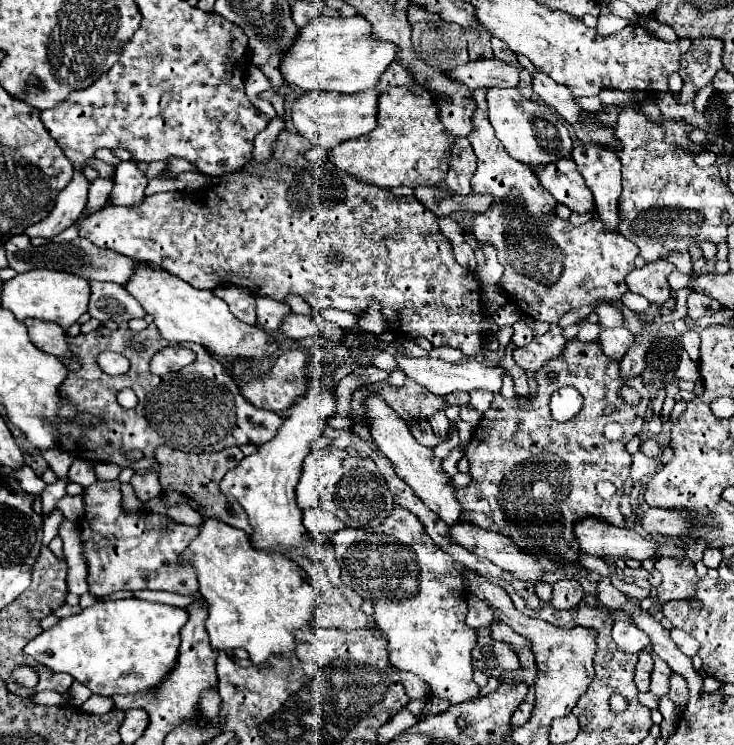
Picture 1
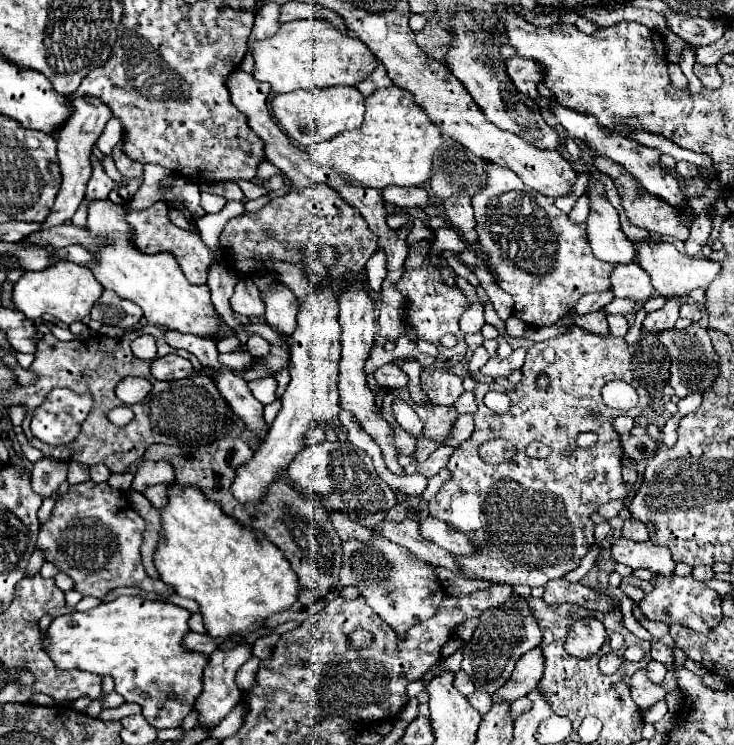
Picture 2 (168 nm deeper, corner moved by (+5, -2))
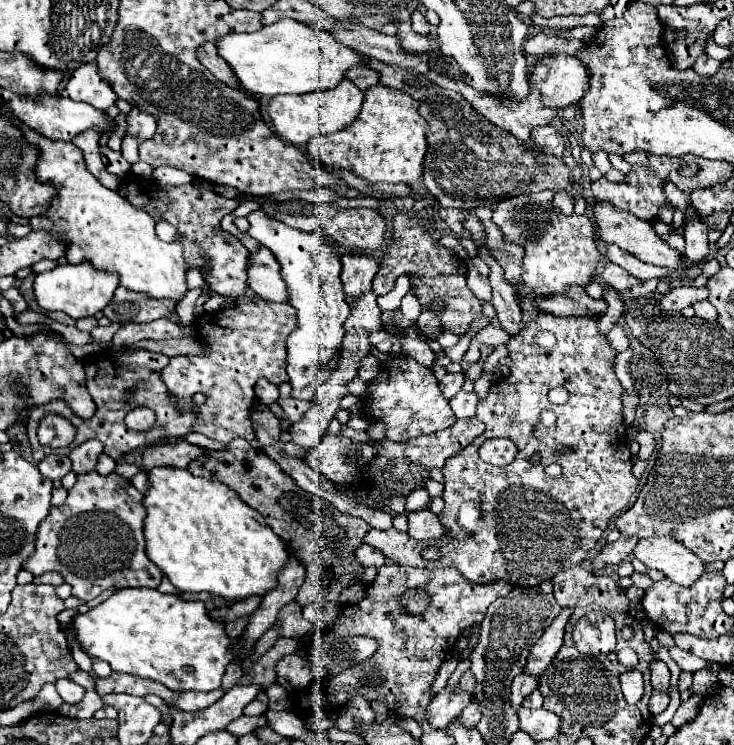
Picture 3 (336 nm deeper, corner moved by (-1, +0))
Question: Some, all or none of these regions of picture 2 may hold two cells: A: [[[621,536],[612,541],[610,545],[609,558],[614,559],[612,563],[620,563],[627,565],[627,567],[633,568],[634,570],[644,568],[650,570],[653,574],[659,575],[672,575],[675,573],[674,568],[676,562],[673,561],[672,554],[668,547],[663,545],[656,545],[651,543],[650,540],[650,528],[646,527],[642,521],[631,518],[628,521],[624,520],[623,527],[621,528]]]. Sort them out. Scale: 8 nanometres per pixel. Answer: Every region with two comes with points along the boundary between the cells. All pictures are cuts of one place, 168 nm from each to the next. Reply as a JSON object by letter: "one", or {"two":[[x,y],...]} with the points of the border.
{"A":{"two":[[621,536],[623,535],[636,541],[648,540]]}}

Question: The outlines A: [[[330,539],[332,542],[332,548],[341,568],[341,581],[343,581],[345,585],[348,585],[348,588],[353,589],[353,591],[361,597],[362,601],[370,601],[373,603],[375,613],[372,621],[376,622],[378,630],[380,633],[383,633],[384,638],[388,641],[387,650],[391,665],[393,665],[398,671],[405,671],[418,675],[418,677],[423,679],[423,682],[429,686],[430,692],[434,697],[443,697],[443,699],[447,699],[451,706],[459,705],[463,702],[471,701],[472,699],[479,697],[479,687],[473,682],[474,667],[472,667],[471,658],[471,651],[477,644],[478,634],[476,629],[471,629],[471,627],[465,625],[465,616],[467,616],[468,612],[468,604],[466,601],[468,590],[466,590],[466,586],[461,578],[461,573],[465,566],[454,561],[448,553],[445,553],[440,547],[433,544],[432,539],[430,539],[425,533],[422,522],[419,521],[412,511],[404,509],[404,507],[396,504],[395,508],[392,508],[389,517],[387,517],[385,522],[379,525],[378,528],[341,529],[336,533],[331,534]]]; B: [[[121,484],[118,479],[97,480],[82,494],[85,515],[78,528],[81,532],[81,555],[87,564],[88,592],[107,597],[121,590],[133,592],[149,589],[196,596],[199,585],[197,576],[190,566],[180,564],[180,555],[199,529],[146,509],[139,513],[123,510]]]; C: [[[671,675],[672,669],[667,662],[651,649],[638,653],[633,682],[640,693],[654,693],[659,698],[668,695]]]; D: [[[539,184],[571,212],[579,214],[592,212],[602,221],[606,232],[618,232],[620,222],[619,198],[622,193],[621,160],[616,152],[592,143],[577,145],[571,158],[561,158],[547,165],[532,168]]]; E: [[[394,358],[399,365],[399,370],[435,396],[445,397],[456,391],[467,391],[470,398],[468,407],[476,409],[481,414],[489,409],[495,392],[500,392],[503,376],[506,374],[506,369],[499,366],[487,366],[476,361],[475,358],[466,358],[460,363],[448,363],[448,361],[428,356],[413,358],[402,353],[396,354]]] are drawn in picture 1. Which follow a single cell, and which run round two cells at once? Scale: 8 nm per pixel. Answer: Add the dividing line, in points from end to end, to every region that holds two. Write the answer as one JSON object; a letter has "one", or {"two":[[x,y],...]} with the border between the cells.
{"A":"one","B":"one","C":{"two":[[651,651],[649,654],[652,658],[653,666],[649,673],[650,691]]},"D":{"two":[[571,157],[584,184],[590,191],[593,212]]},"E":{"two":[[468,392],[472,389],[484,389],[489,390],[493,394]]}}

